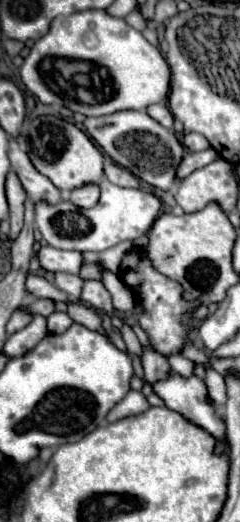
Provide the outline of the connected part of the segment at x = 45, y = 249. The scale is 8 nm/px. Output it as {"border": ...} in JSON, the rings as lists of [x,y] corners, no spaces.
{"border":[[[41,246],[37,252],[39,266],[45,272],[67,272],[67,274],[77,274],[81,268],[81,252],[71,252],[71,250],[57,250],[51,246]]]}

